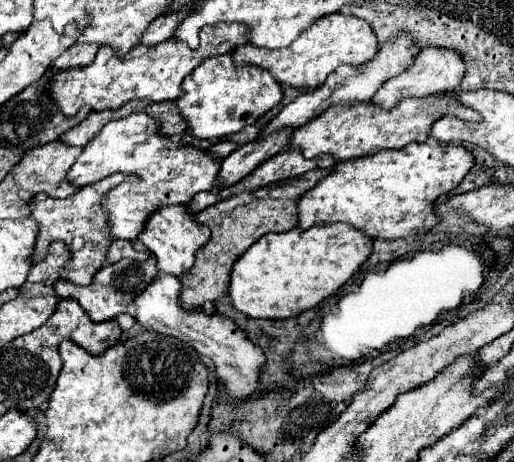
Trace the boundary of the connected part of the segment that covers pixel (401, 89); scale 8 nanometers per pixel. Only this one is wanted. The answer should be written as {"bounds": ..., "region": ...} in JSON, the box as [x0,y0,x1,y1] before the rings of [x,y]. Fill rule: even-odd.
{"bounds":[371,48,463,110],"region":[[[441,48],[421,50],[409,68],[405,68],[399,76],[393,76],[391,80],[387,80],[377,90],[377,94],[371,98],[371,104],[383,110],[391,110],[405,98],[419,98],[419,96],[429,96],[435,92],[455,90],[461,78],[463,78],[463,62],[459,60],[459,56],[455,56],[455,52],[443,52]]]}

